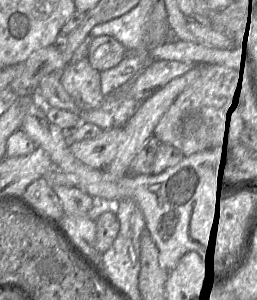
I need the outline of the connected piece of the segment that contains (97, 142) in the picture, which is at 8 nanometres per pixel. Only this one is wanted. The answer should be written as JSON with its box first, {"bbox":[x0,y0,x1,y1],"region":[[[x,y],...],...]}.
{"bbox":[70,127,122,169],"region":[[[122,127],[104,130],[97,138],[70,143],[74,157],[93,169],[106,169],[122,141]]]}

